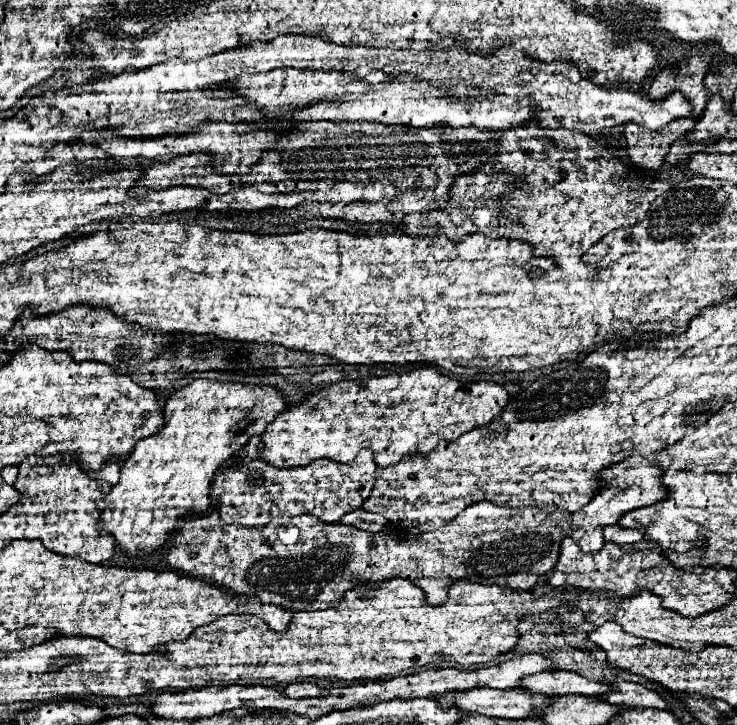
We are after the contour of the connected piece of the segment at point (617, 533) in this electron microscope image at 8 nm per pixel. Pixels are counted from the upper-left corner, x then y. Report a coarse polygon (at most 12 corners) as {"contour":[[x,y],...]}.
{"contour":[[620,526],[604,528],[604,540],[634,544],[644,538]]}

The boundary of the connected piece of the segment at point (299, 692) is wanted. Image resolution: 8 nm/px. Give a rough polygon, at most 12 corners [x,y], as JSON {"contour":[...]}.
{"contour":[[292,682],[284,688],[290,698],[316,698],[322,686]]}

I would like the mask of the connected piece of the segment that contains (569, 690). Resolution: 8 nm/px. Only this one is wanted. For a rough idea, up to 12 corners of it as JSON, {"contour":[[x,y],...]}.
{"contour":[[568,670],[528,676],[522,688],[600,696],[608,684],[588,680]]}

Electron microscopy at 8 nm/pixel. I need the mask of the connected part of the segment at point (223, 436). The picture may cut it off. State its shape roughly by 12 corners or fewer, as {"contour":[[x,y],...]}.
{"contour":[[192,380],[122,462],[102,522],[148,554],[206,512],[214,472],[284,410]]}

